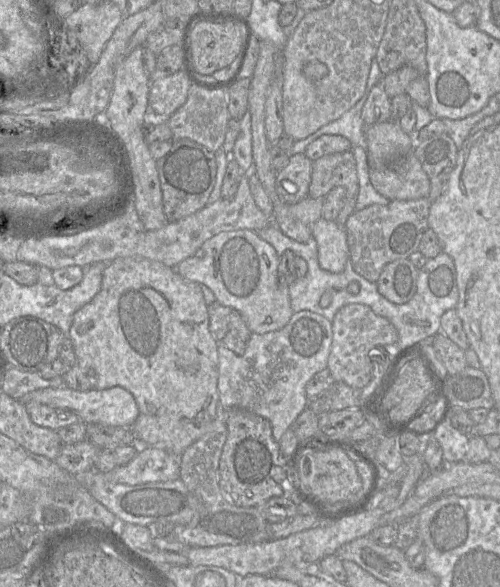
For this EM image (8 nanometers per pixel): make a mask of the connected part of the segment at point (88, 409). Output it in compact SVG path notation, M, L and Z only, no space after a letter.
M66 386L45 388L29 392L18 401L23 404L36 402L53 408L67 410L77 415L85 424L130 428L139 416L139 408L134 396L120 386L104 390L93 388L89 391L77 391Z

